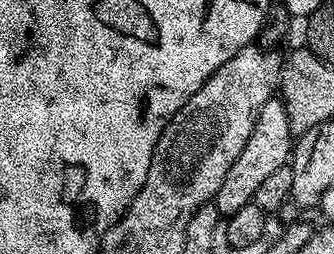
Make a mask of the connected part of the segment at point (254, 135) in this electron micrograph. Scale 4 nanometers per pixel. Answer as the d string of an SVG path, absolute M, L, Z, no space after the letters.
M280 98L268 100L259 110L259 118L255 118L255 130L251 130L251 138L247 138L247 146L243 146L243 154L235 158L231 170L227 170L227 178L223 178L223 186L219 186L215 203L222 217L228 218L235 210L243 210L253 202L255 190L259 190L259 182L264 182L274 170L286 167L290 163L295 136L287 122L287 110Z

